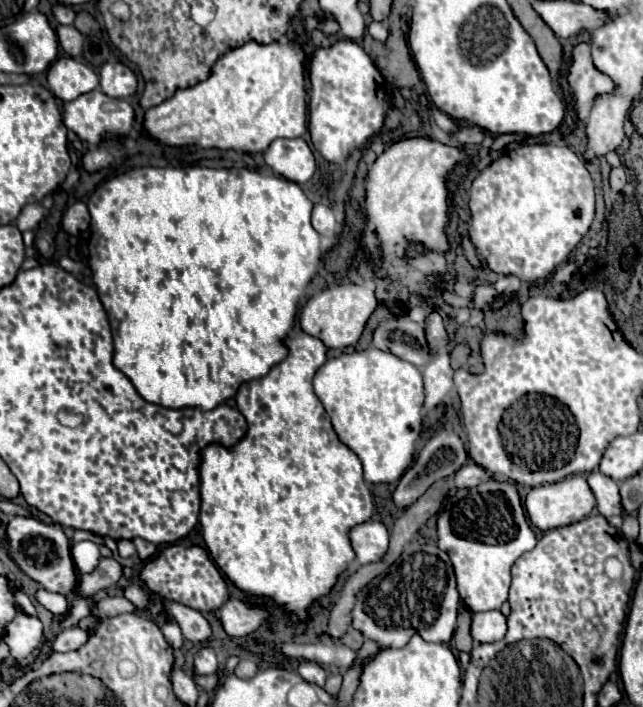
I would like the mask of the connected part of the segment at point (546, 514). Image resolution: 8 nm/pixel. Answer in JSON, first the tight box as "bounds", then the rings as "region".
{"bounds":[526,473,596,531],"region":[[[586,473],[580,475],[572,475],[566,477],[564,481],[552,483],[552,485],[540,485],[534,487],[528,497],[526,497],[526,511],[530,517],[530,523],[542,531],[550,531],[556,527],[564,527],[576,521],[582,521],[584,517],[590,515],[590,511],[596,507],[596,497],[592,493],[592,489],[588,489],[588,481],[586,481]]]}

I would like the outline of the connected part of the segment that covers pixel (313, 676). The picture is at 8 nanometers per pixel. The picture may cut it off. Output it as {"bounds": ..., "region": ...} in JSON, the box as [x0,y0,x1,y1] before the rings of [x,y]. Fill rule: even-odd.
{"bounds":[297,661,326,687],"region":[[[302,661],[297,668],[297,672],[304,680],[318,685],[318,687],[324,687],[324,683],[326,683],[324,667],[320,667],[314,661]]]}

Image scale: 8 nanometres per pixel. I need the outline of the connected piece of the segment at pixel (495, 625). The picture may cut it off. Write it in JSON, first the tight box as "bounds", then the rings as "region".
{"bounds":[472,611,506,643],"region":[[[482,611],[472,617],[472,637],[476,643],[492,643],[506,635],[506,617],[500,611]]]}

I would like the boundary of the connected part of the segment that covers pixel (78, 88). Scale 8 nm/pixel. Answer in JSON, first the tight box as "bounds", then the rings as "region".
{"bounds":[48,57,98,103],"region":[[[72,57],[56,59],[48,71],[48,89],[54,93],[56,99],[64,103],[94,91],[98,85],[98,75]]]}

